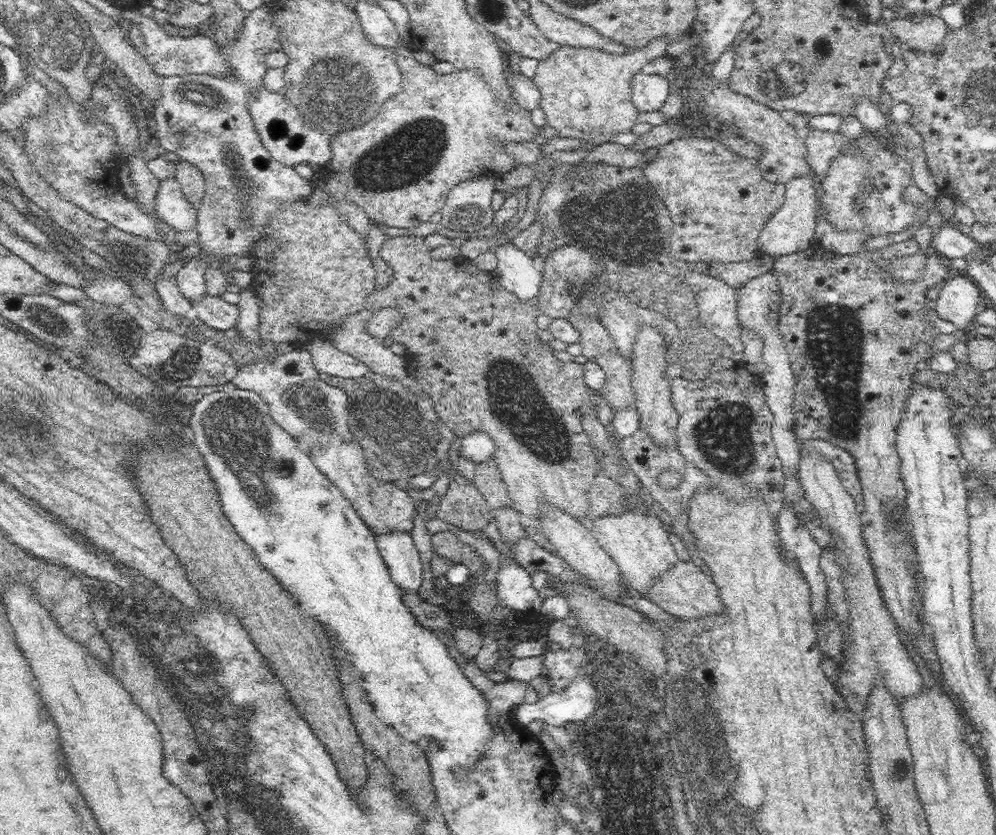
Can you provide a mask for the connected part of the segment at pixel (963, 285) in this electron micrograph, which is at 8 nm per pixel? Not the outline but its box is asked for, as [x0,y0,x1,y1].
[933,276,980,333]

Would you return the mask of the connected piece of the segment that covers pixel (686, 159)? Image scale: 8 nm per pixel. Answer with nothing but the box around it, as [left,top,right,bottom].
[642,136,785,264]

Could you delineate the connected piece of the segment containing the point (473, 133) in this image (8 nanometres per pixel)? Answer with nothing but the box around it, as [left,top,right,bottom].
[321,44,539,228]

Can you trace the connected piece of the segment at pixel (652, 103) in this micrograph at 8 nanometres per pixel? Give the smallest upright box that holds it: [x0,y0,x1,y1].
[630,70,670,111]

